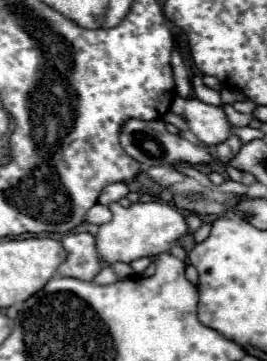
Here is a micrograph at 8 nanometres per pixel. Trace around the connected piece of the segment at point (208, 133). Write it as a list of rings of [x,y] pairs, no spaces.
[[[175,97],[171,111],[187,121],[187,127],[205,145],[219,145],[231,135],[229,121],[221,107],[199,101],[197,97]]]

